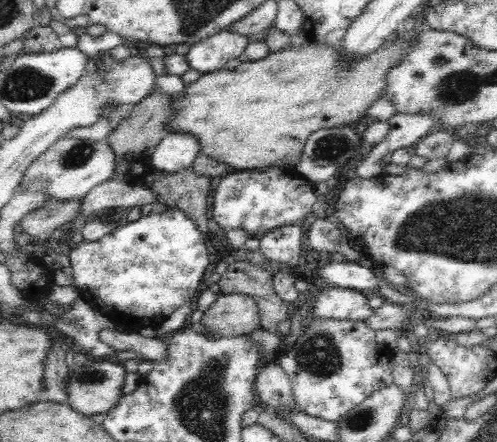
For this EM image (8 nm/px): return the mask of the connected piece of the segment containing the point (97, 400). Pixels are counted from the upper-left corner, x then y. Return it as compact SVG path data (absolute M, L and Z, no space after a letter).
M90 359L82 366L76 365L66 376L66 404L86 417L91 418L92 415L100 413L106 414L106 410L110 411L110 408L114 408L118 398L123 396L123 394L120 394L120 388L124 385L125 375L125 368L118 366L118 364L112 364L112 362Z

